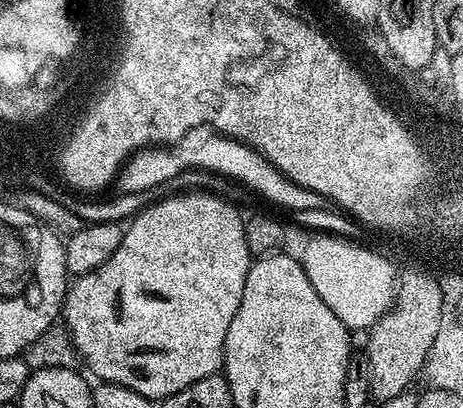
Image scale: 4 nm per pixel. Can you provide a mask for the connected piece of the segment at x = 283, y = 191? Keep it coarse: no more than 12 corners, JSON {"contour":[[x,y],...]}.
{"contour":[[226,136],[177,143],[181,173],[220,172],[290,212],[325,207],[262,153]]}

